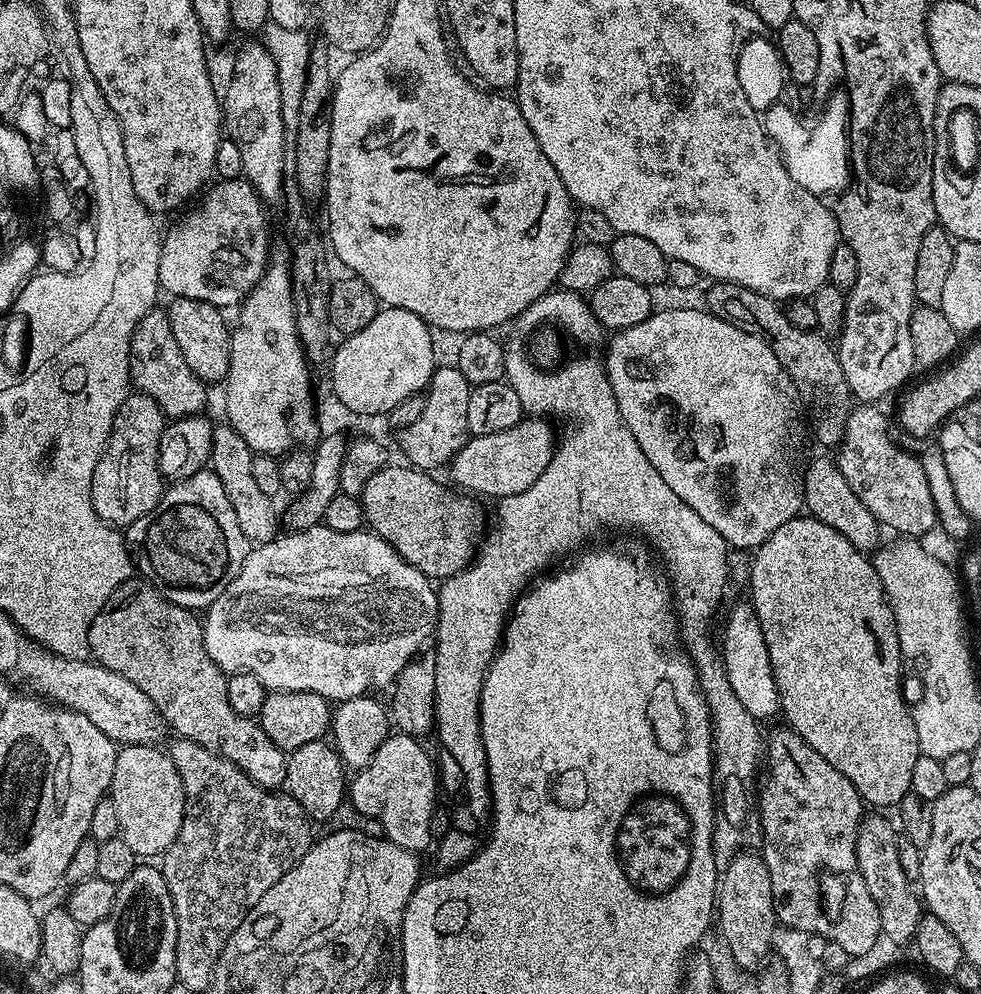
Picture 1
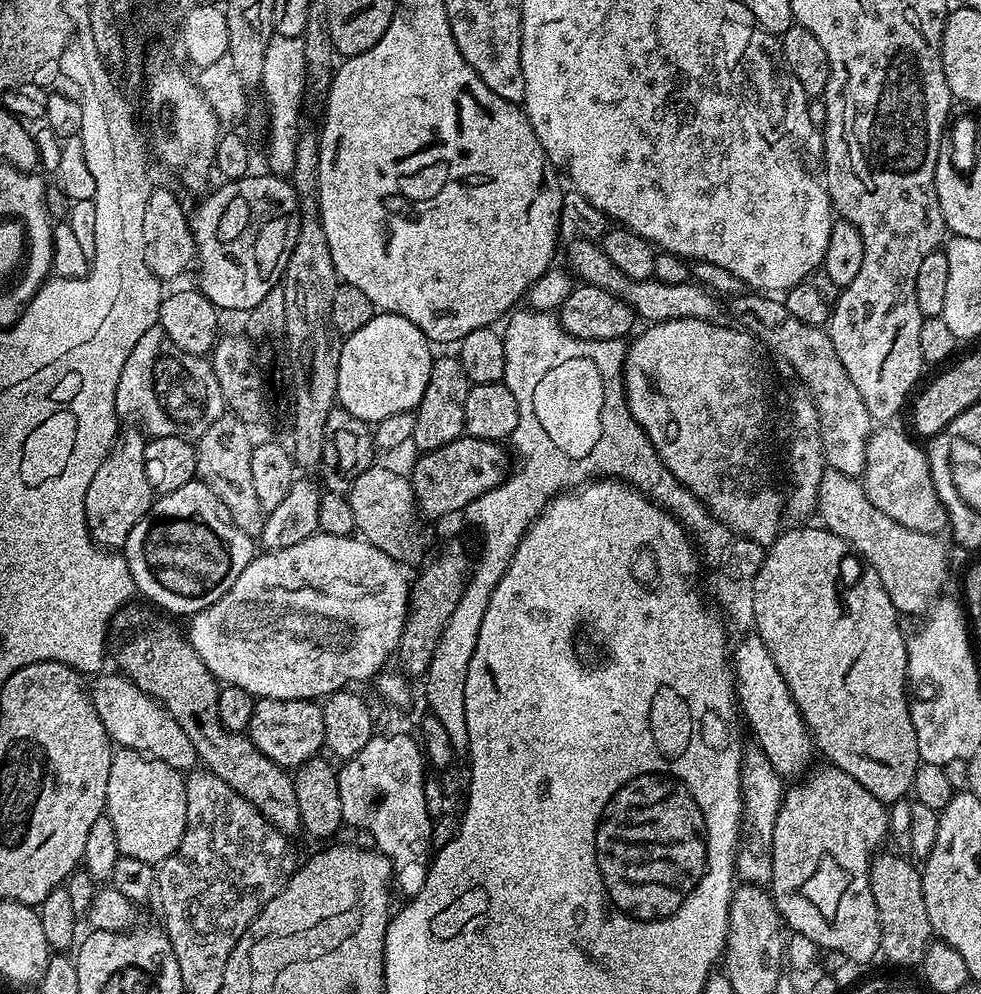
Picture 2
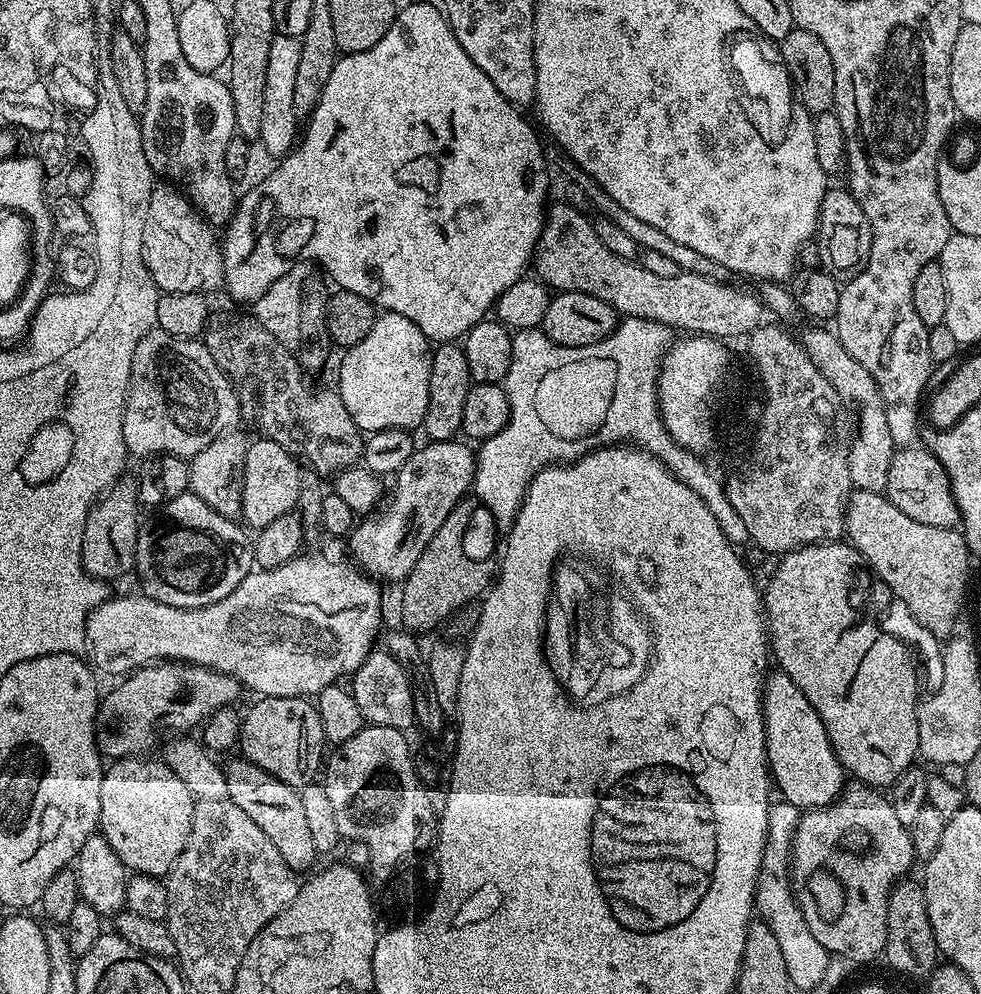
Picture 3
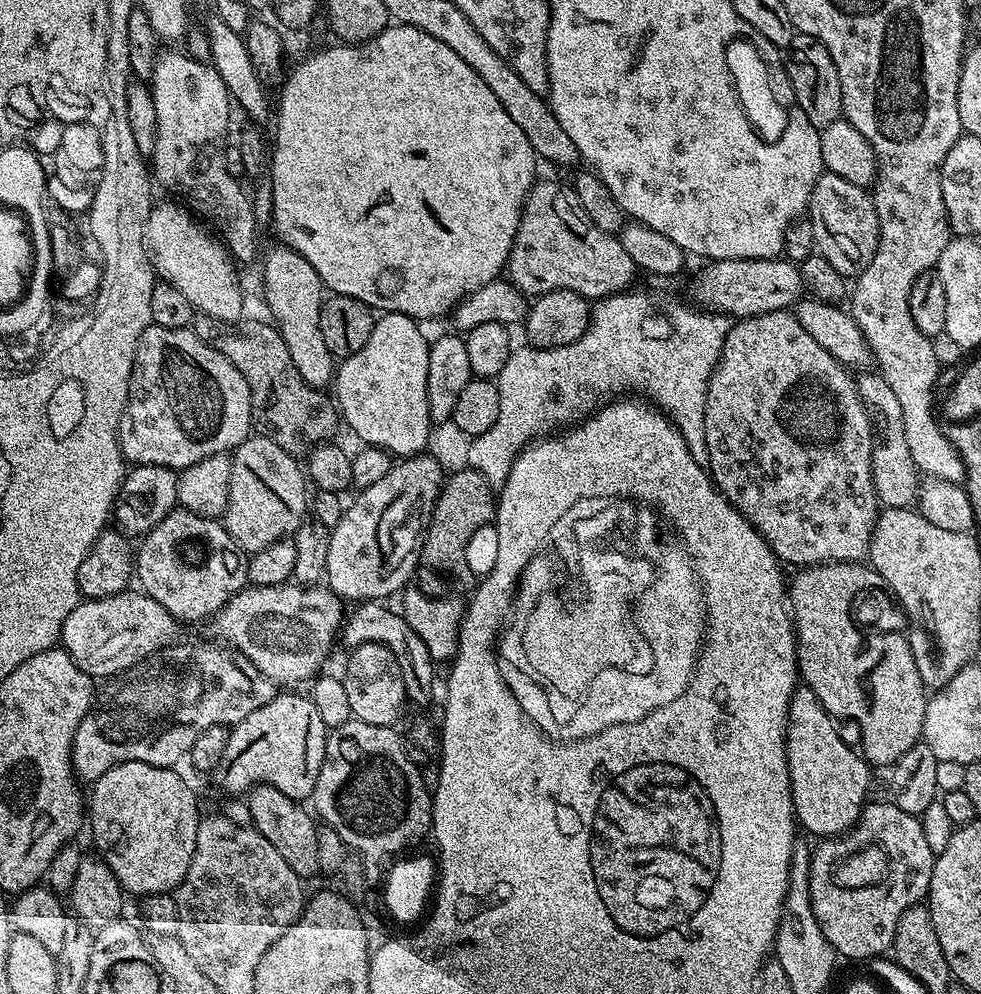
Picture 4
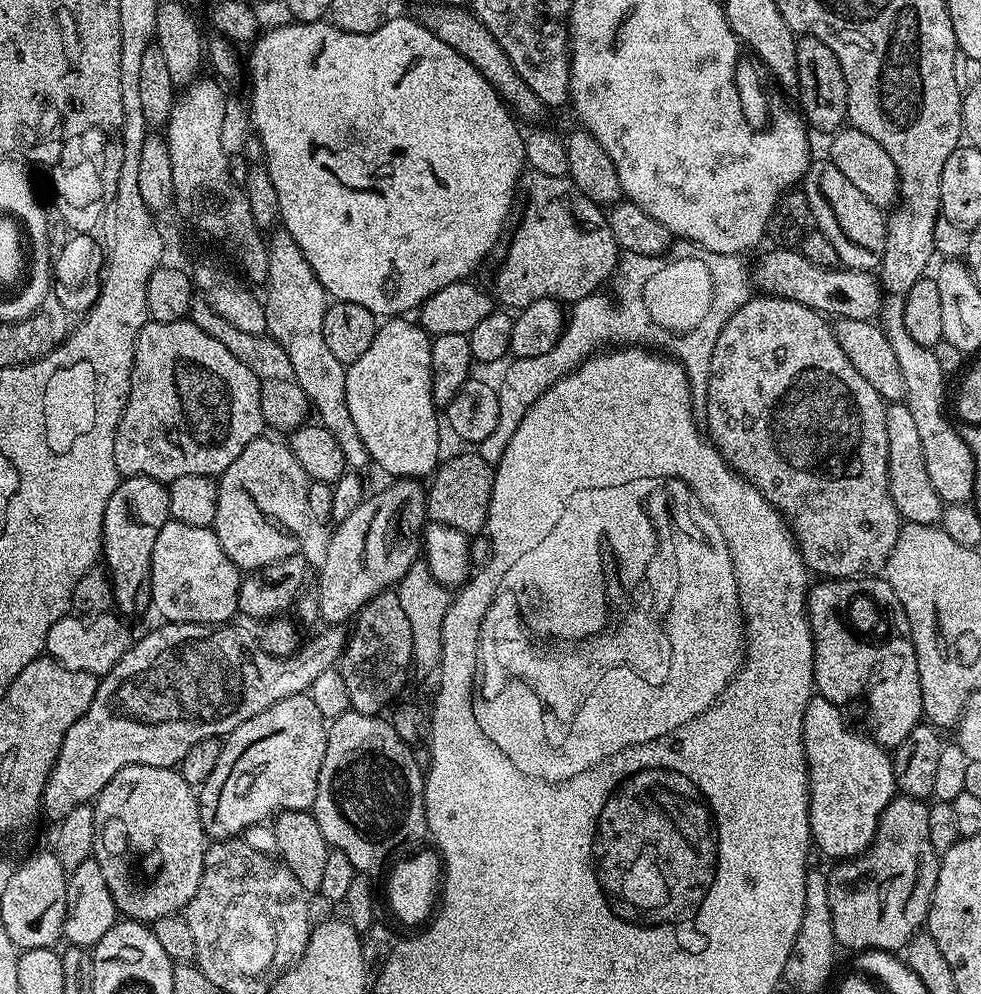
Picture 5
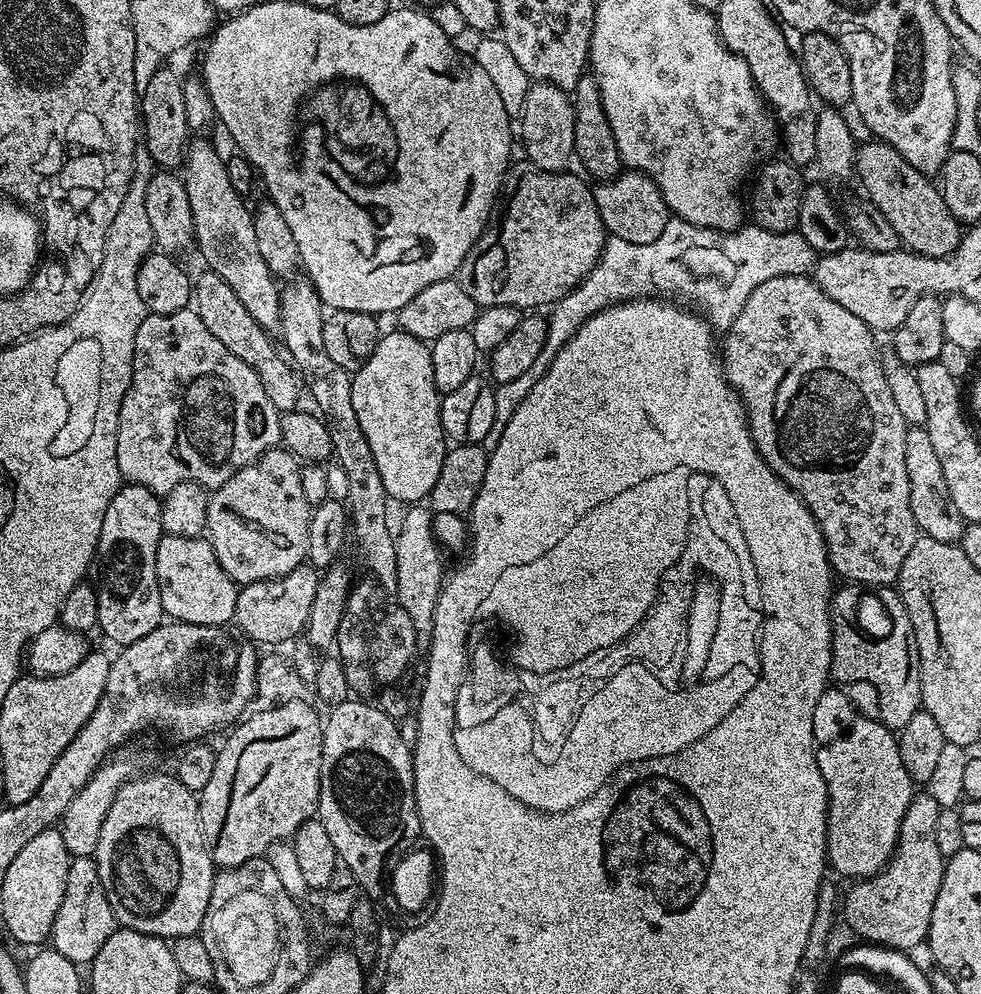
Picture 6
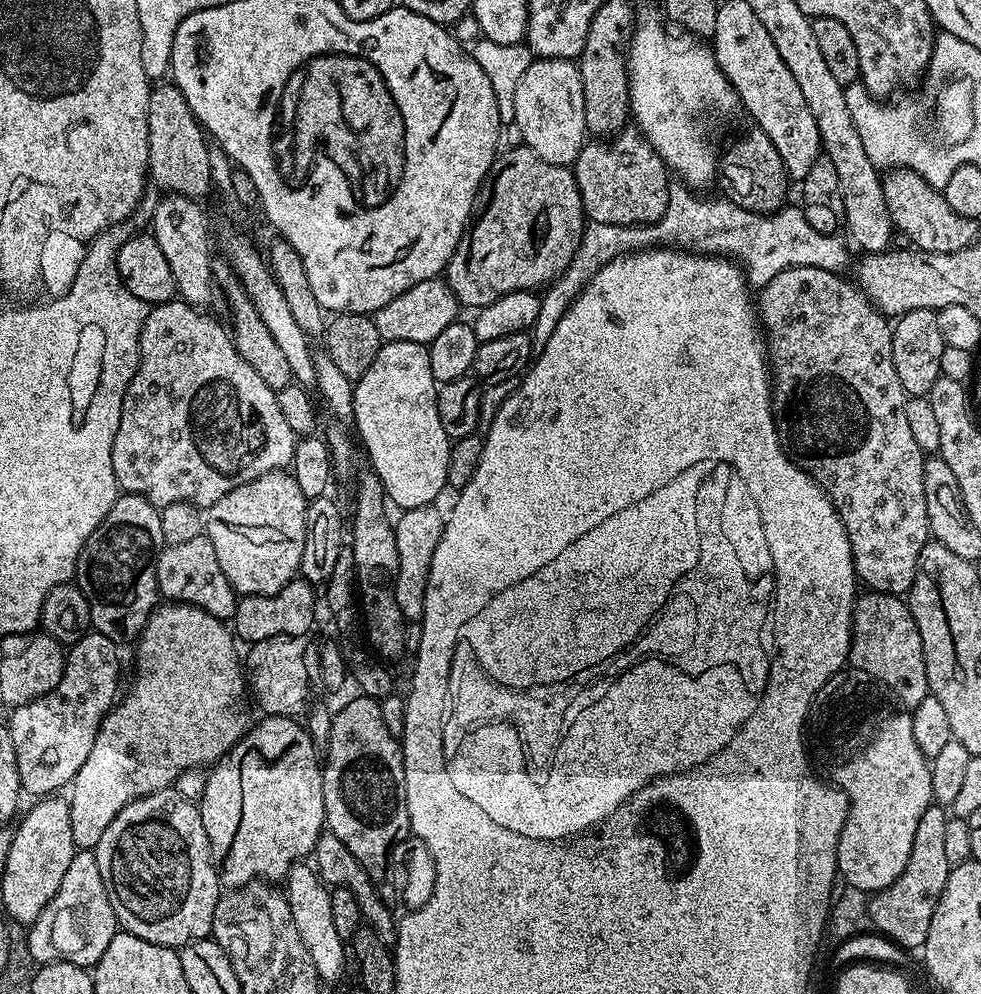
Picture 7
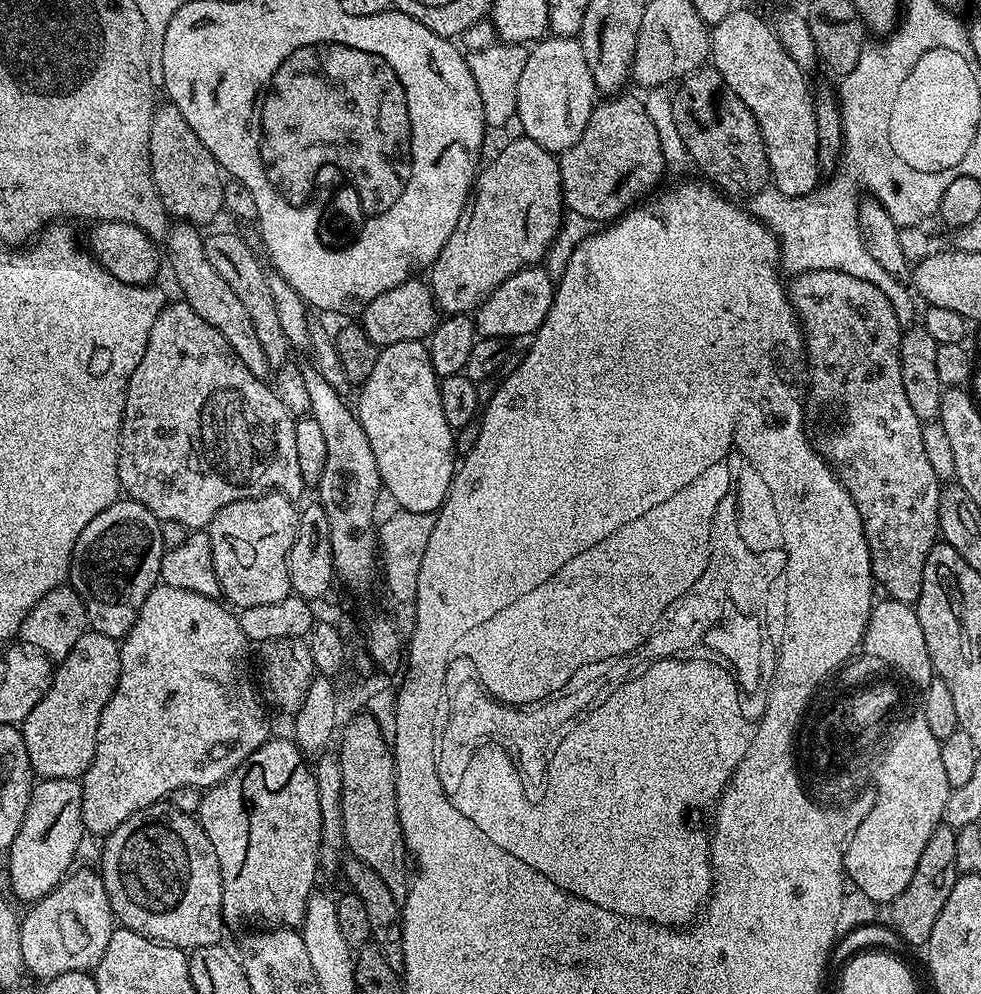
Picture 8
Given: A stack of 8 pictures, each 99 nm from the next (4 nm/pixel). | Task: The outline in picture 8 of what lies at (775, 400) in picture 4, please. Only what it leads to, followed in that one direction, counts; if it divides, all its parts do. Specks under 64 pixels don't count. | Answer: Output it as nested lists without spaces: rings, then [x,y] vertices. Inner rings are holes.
[[[810,270],[791,277],[787,285],[788,301],[796,312],[796,319],[800,330],[804,334],[804,351],[806,364],[812,367],[812,377],[808,380],[808,401],[803,401],[804,419],[806,431],[812,441],[816,453],[827,462],[835,472],[842,486],[854,498],[854,506],[858,506],[858,514],[862,518],[864,533],[870,546],[870,566],[872,567],[872,579],[877,585],[885,588],[891,599],[903,604],[915,605],[918,594],[922,594],[922,570],[930,550],[937,544],[940,536],[940,523],[938,522],[938,498],[942,481],[934,474],[930,462],[926,458],[926,449],[922,447],[921,420],[914,414],[914,409],[906,398],[906,390],[902,387],[902,366],[900,365],[900,338],[902,325],[894,314],[894,306],[890,306],[890,298],[878,290],[870,282],[862,278],[854,278],[854,274],[842,274],[834,270]]]

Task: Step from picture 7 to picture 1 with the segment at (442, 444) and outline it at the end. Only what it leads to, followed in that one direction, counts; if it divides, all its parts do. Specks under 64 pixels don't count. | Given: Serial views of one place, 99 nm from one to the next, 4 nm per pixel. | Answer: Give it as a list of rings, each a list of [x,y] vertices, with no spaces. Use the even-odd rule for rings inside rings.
[[[381,307],[370,326],[341,339],[340,349],[331,353],[330,388],[350,411],[372,415],[388,413],[402,402],[402,398],[410,398],[427,389],[437,367],[433,339],[433,329],[418,318],[418,314],[401,308]]]

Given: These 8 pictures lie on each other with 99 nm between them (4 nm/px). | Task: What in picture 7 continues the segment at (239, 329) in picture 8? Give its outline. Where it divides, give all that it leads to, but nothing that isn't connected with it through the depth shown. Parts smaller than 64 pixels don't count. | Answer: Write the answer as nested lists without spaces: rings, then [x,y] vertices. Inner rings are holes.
[[[161,195],[156,201],[156,209],[150,221],[150,235],[158,242],[162,255],[174,273],[179,299],[193,308],[220,314],[216,312],[223,313],[226,305],[218,277],[212,272],[214,253],[208,241],[208,216],[202,205],[200,200],[191,200],[185,196]]]

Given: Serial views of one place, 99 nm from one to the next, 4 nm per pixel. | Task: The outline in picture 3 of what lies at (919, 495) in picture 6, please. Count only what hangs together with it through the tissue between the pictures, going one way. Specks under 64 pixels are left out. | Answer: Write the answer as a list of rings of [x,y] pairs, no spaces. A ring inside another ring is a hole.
[[[810,326],[802,335],[806,354],[826,374],[826,380],[834,386],[845,405],[853,404],[860,411],[860,437],[851,441],[848,450],[848,465],[853,489],[862,492],[883,493],[888,486],[888,467],[894,455],[894,445],[890,438],[890,422],[886,422],[886,406],[870,370],[855,358],[846,354],[846,346],[836,337],[835,331],[824,326]]]

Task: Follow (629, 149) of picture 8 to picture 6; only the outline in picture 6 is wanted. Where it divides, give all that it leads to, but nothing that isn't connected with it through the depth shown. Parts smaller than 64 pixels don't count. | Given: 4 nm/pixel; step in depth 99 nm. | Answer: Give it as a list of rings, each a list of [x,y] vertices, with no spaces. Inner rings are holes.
[[[624,170],[613,180],[597,183],[592,188],[592,197],[608,236],[623,238],[625,242],[645,244],[654,242],[654,238],[660,237],[662,230],[666,230],[666,222],[670,218],[666,202],[656,183],[642,172]]]

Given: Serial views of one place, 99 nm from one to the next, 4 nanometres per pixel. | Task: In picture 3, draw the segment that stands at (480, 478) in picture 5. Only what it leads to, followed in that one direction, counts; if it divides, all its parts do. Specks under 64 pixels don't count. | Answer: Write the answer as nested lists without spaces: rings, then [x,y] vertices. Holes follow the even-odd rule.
[[[472,498],[462,499],[455,504],[449,517],[430,538],[413,570],[401,583],[400,616],[407,631],[421,634],[436,627],[464,604],[476,597],[479,599],[491,587],[498,571],[497,561],[493,557],[470,560],[462,545],[462,536],[477,505],[477,501]]]

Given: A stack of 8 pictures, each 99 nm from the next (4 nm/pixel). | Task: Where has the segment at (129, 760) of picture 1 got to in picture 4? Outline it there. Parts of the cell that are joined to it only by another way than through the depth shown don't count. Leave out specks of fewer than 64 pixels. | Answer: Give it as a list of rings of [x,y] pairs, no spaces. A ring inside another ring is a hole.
[[[122,762],[106,770],[91,788],[86,816],[90,824],[92,820],[95,851],[110,866],[121,888],[136,898],[175,893],[190,870],[202,819],[187,782],[172,768]]]

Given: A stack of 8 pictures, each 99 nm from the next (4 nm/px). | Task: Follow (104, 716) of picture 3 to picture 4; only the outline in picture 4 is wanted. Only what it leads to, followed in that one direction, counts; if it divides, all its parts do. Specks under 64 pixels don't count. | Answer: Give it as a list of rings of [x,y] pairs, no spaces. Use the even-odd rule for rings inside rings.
[[[182,640],[160,648],[133,668],[111,677],[105,683],[108,685],[95,693],[92,711],[82,718],[72,743],[72,770],[81,781],[94,782],[102,778],[106,770],[122,762],[146,762],[150,766],[172,768],[187,757],[202,730],[242,722],[246,714],[254,714],[258,706],[266,706],[266,702],[277,695],[277,685],[236,649],[220,642],[207,644],[204,640]]]

